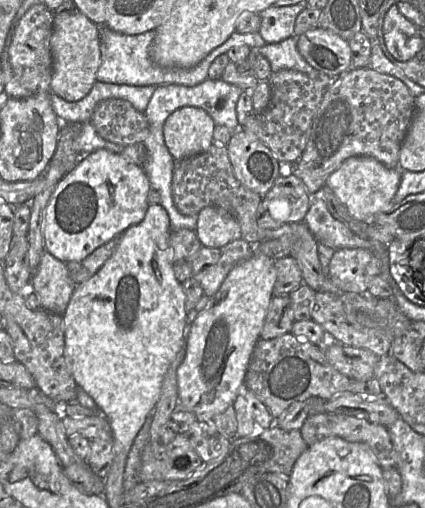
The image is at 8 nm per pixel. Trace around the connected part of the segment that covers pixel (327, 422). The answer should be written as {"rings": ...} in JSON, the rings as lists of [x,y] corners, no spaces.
{"rings":[[[310,414],[300,428],[302,438],[310,446],[327,437],[340,437],[348,442],[357,442],[367,445],[382,468],[396,468],[398,453],[391,441],[387,428],[383,425],[369,422],[365,419],[345,414]]]}

